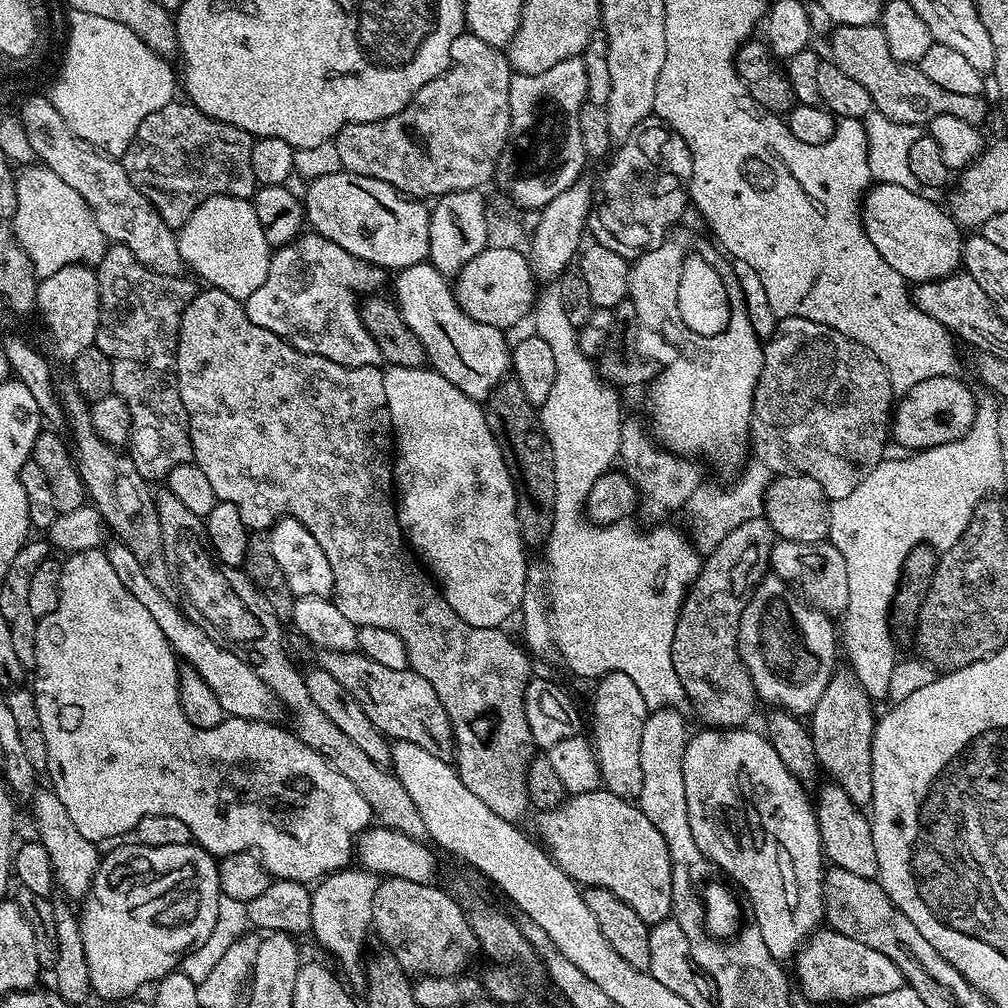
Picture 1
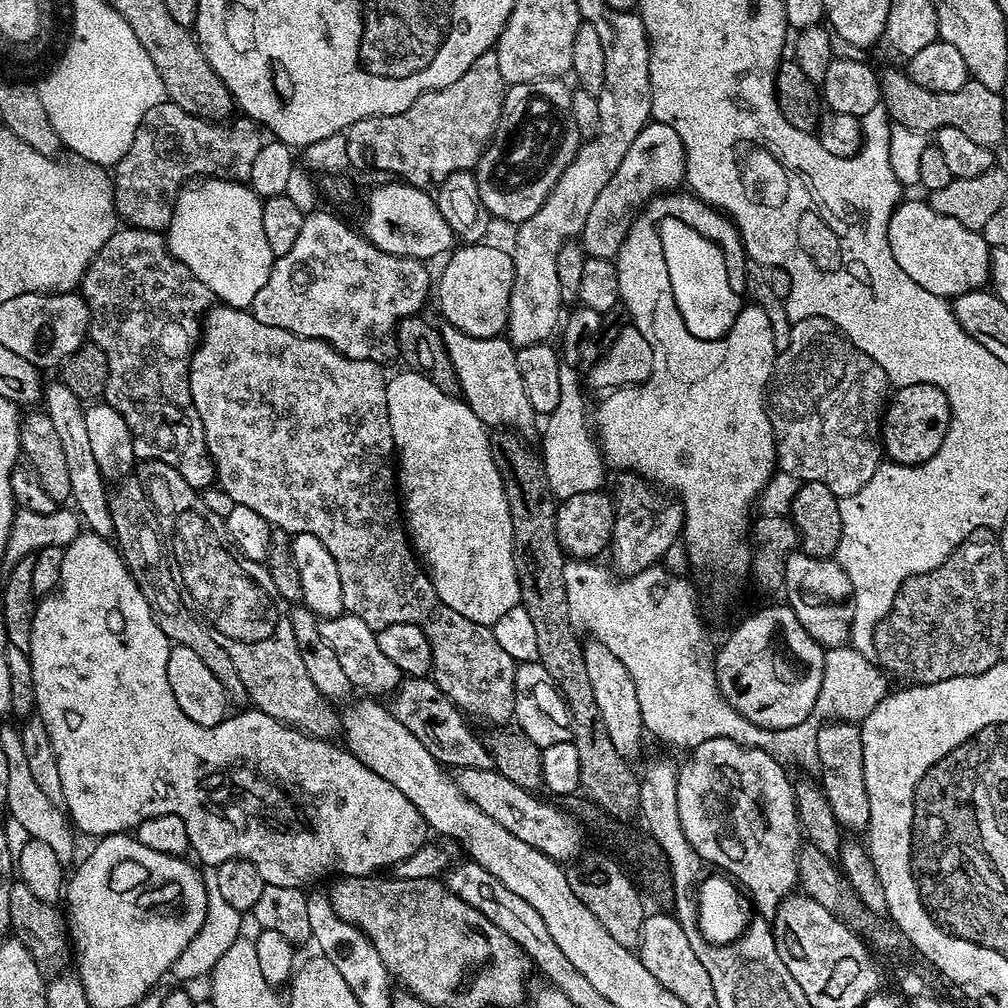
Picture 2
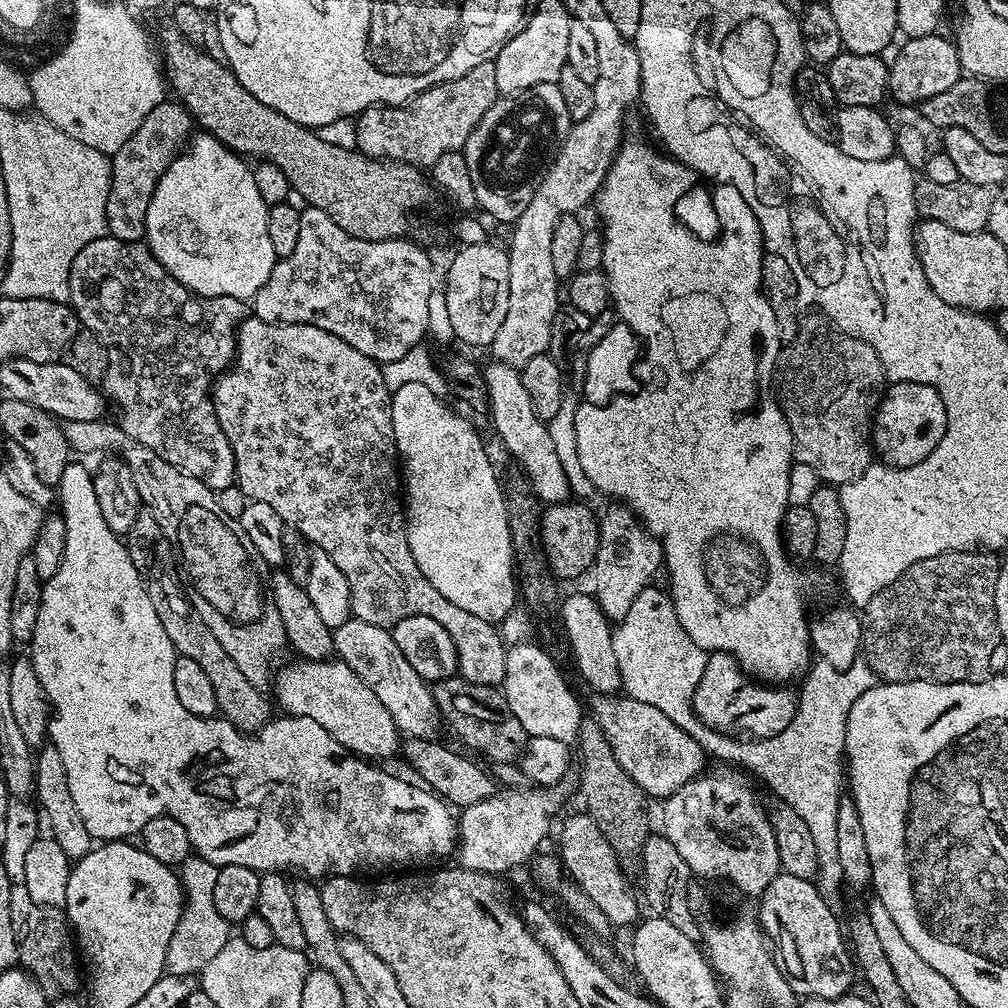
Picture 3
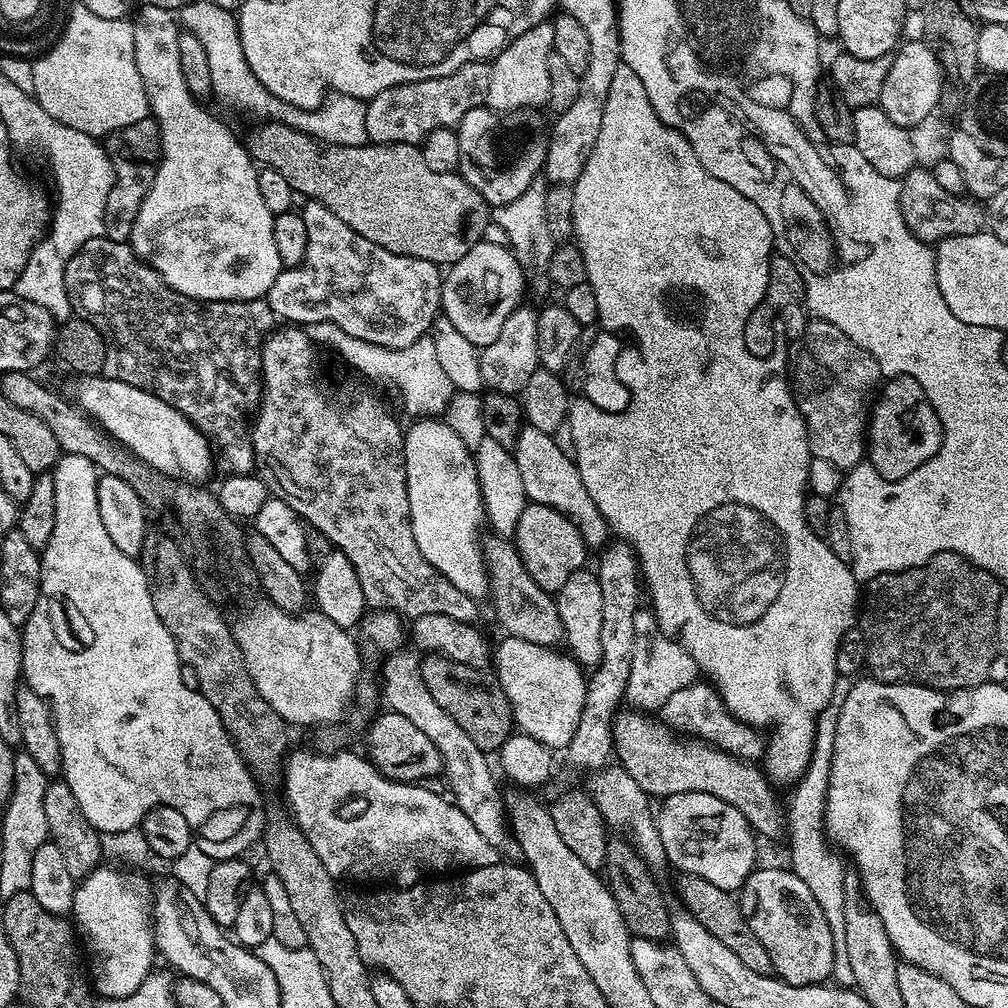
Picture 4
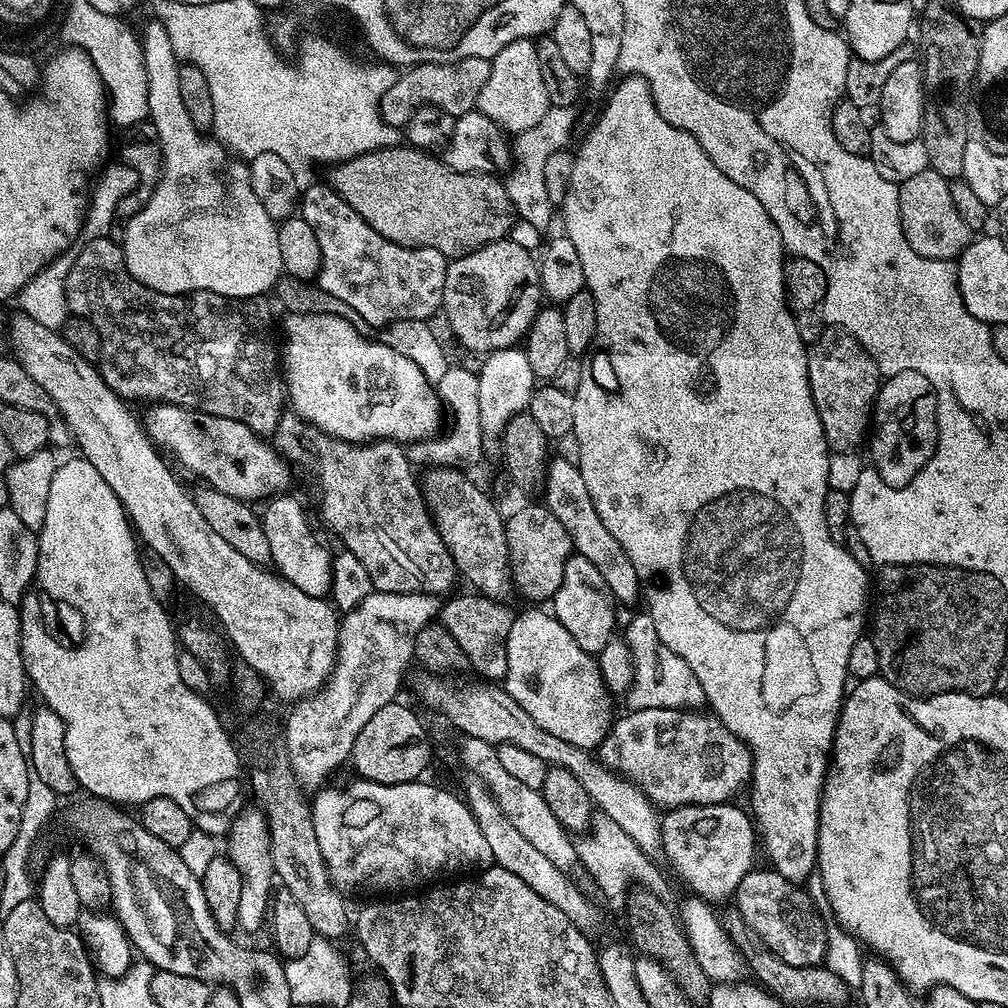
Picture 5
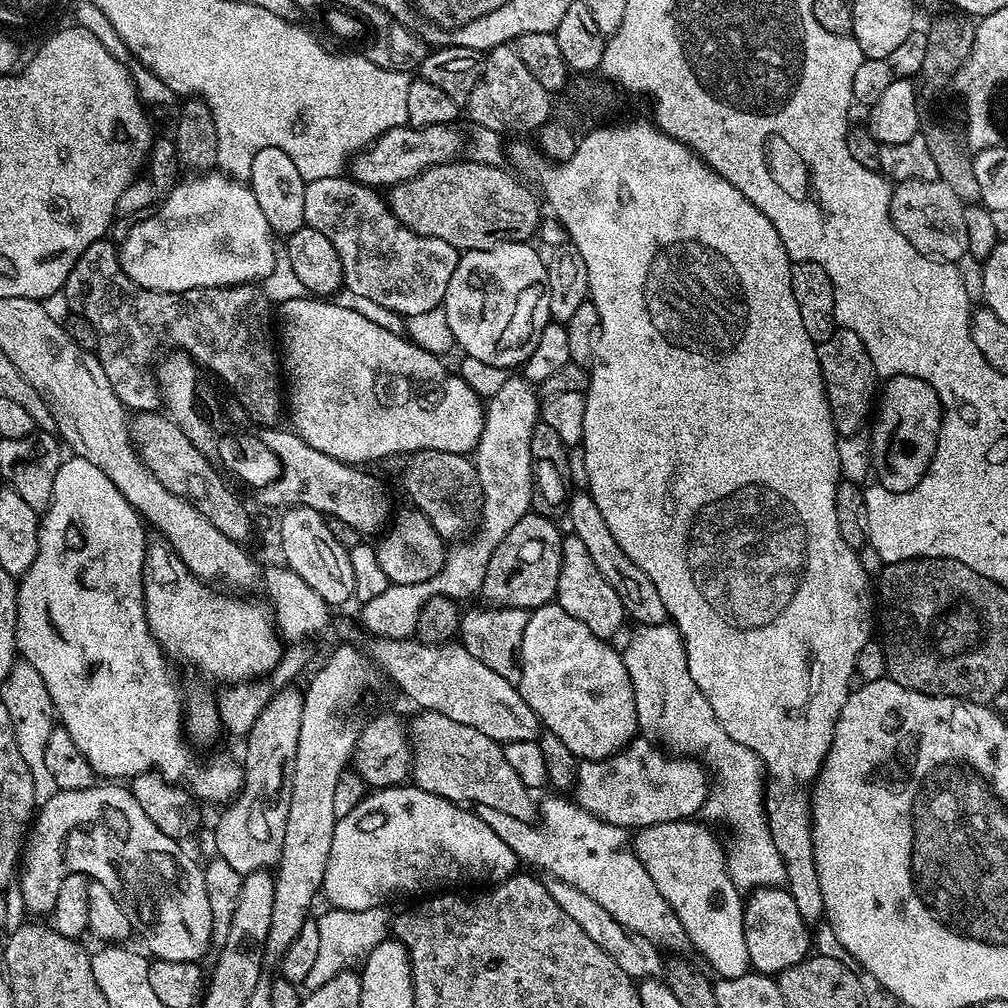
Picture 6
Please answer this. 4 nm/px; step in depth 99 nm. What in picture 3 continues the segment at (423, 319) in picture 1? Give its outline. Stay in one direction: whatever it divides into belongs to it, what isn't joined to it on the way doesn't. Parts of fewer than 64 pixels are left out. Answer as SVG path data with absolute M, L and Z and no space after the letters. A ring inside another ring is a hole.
M499 362L489 363L489 368L483 369L484 381L488 387L487 411L492 412L492 424L496 427L496 432L500 435L500 440L504 443L504 448L517 460L519 471L528 477L530 486L534 490L537 500L545 505L563 504L573 495L572 487L568 484L566 470L562 470L562 461L558 458L558 446L554 446L554 441L550 438L550 430L547 423L534 414L534 406L530 403L530 398L526 395L526 386L522 386L520 373L511 364Z

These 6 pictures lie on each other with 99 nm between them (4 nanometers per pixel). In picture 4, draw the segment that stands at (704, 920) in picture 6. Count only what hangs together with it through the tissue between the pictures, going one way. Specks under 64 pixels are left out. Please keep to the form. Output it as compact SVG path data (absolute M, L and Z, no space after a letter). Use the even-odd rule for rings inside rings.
M691 792L663 797L664 809L655 813L656 828L668 855L669 865L681 873L704 878L728 893L735 893L757 867L757 833L737 808L714 798L714 794Z

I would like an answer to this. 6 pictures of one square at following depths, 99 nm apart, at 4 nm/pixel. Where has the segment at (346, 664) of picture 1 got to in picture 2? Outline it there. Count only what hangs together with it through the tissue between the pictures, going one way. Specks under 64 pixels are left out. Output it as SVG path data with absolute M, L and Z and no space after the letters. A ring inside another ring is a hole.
M410 676L401 679L396 691L390 696L390 709L394 718L434 754L437 762L452 770L490 769L495 767L492 755L487 750L487 745L472 733L469 721L463 712L456 707L455 702L446 698L435 680L423 676ZM468 723L468 724L467 724ZM452 767L452 768L451 768Z

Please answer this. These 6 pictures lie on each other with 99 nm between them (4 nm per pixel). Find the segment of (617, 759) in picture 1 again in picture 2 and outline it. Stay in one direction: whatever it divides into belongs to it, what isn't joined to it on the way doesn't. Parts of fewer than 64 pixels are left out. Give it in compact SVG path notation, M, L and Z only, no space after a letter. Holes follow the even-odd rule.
M588 638L583 645L594 702L598 702L606 734L610 734L610 742L614 742L618 754L622 754L629 762L635 761L635 756L640 752L640 739L646 736L646 729L642 722L642 706L638 706L638 690L634 690L634 678L630 678L630 670L626 670L626 666L622 666L622 662L618 662L618 658L614 658L614 654L610 654L600 640Z

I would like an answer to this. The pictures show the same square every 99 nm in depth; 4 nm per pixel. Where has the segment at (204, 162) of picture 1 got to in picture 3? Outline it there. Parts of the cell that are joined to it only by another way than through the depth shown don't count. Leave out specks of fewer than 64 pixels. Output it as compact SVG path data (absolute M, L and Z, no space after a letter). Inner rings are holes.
M163 102L154 106L143 118L134 134L121 149L110 156L112 161L112 185L106 198L107 235L122 242L144 240L146 212L150 210L150 198L170 162L179 156L194 132L194 121L184 105L179 102Z

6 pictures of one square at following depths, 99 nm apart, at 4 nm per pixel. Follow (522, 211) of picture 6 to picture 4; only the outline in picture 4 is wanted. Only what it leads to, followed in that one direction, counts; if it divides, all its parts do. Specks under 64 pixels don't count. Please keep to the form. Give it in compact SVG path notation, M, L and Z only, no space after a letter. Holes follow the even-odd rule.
M268 120L258 125L248 140L246 136L246 147L257 165L278 170L278 174L290 182L297 197L304 196L305 201L313 200L326 206L326 210L330 210L330 214L338 214L350 230L362 234L362 238L370 238L370 242L394 254L451 266L457 264L475 244L481 243L483 236L480 235L490 224L490 206L482 194L478 194L478 190L474 190L459 171L430 170L423 151L414 144L326 144L293 128L291 123L279 124L276 120Z

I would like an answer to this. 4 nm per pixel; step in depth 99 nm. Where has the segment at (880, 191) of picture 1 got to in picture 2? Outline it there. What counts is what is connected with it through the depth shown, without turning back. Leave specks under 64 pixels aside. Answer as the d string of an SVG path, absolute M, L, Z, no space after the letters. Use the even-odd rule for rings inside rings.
M927 199L908 200L896 205L888 223L888 241L894 262L930 294L955 298L966 292L983 289L989 283L992 253L977 229L962 226L955 218L938 214Z

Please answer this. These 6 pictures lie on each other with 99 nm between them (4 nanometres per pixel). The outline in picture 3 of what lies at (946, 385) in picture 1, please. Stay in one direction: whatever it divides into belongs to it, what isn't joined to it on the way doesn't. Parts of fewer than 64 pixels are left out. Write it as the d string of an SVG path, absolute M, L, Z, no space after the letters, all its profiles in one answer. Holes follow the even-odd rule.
M909 380L892 382L887 385L876 407L872 446L879 463L888 464L891 468L909 468L934 451L947 429L946 406L942 406L942 398L934 386Z

